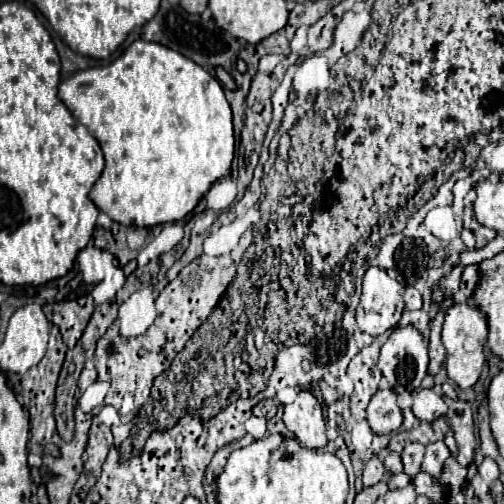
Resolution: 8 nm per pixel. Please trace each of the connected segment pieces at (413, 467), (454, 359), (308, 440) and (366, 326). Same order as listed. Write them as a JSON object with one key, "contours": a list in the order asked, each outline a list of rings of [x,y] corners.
{"contours":[[[[408,444],[408,446],[402,450],[404,472],[414,478],[414,476],[420,472],[422,458],[424,458],[424,446],[422,446],[422,444]]],[[[454,304],[448,308],[444,326],[442,326],[442,342],[446,346],[446,370],[448,370],[448,380],[456,384],[458,388],[472,388],[482,372],[484,366],[484,342],[486,342],[488,326],[484,314],[474,308],[472,304]]],[[[302,390],[296,400],[284,408],[284,424],[304,448],[324,448],[328,444],[322,406],[312,392]]],[[[368,268],[362,282],[362,296],[356,308],[360,330],[380,336],[398,326],[404,310],[404,286],[380,268]]]]}

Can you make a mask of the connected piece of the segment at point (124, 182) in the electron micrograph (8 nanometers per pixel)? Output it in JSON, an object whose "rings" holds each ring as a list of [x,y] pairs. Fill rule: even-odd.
{"rings":[[[132,42],[112,64],[80,70],[64,80],[58,98],[102,146],[106,168],[90,198],[114,222],[156,226],[182,220],[216,180],[230,174],[234,132],[222,84],[162,44]]]}

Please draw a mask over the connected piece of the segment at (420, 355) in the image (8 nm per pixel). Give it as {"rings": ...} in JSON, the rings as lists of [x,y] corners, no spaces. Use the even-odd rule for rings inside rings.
{"rings":[[[412,326],[396,328],[380,350],[378,368],[388,382],[388,388],[392,388],[396,394],[418,392],[422,378],[428,374],[428,348],[426,348],[426,342],[424,342],[422,334]]]}

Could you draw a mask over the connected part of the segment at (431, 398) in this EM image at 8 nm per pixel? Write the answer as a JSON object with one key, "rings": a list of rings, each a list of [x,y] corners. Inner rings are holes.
{"rings":[[[430,388],[430,390],[420,390],[418,394],[414,394],[414,406],[412,412],[418,420],[432,424],[432,420],[438,420],[446,414],[448,406],[442,400],[442,396],[438,394],[438,390]]]}

